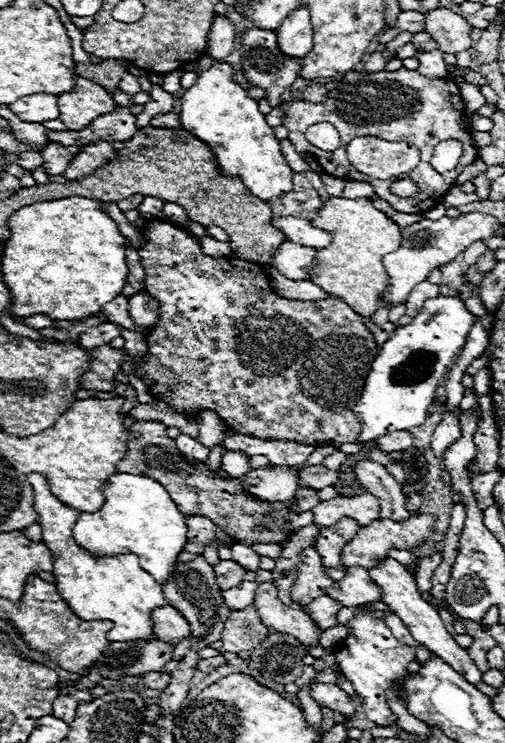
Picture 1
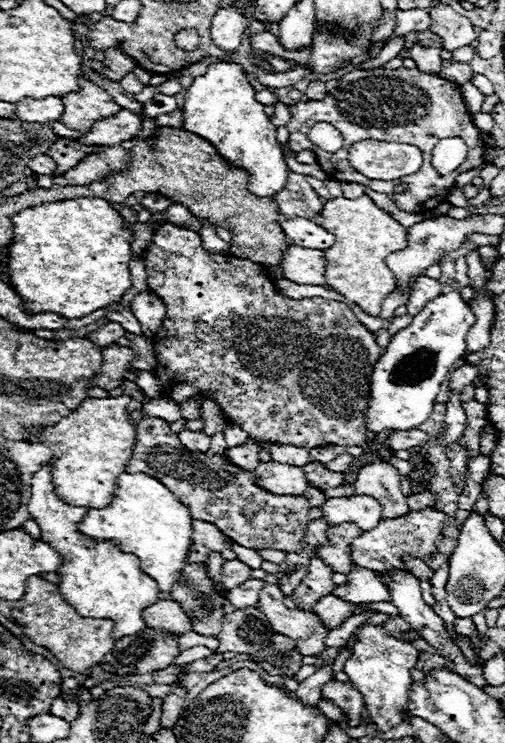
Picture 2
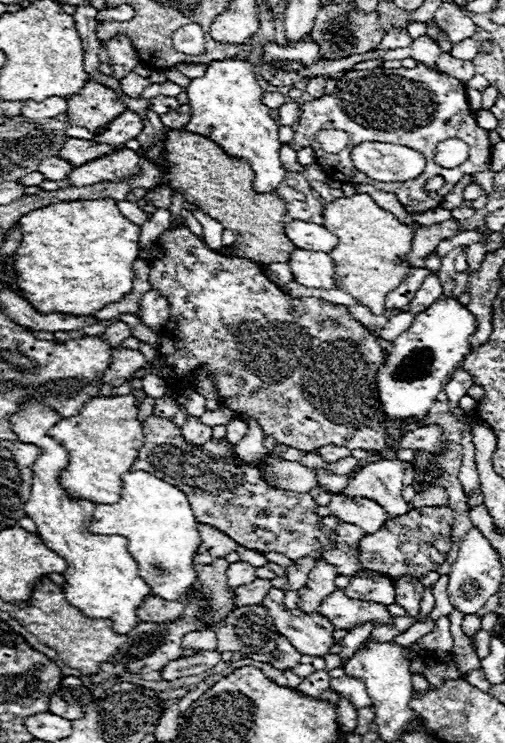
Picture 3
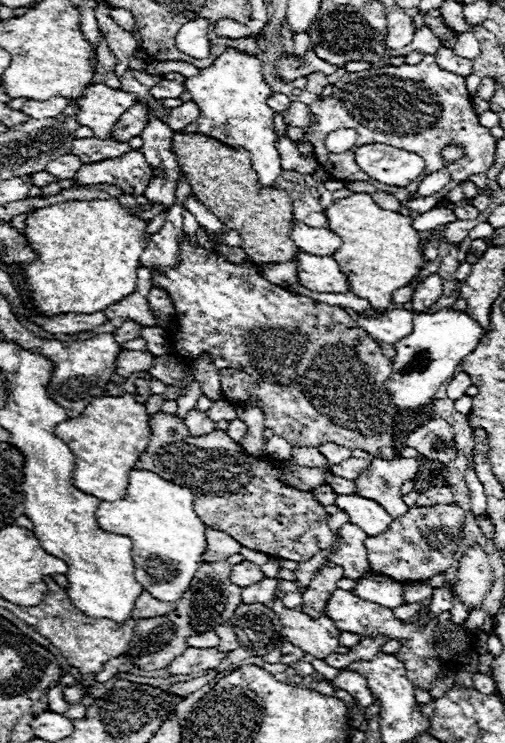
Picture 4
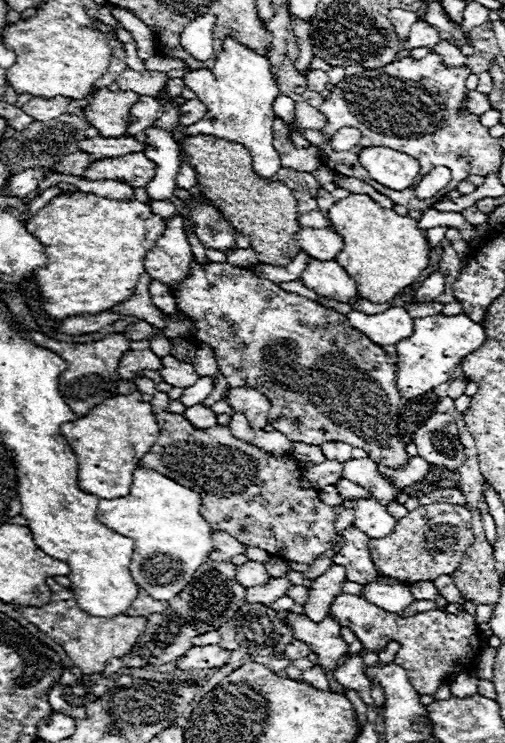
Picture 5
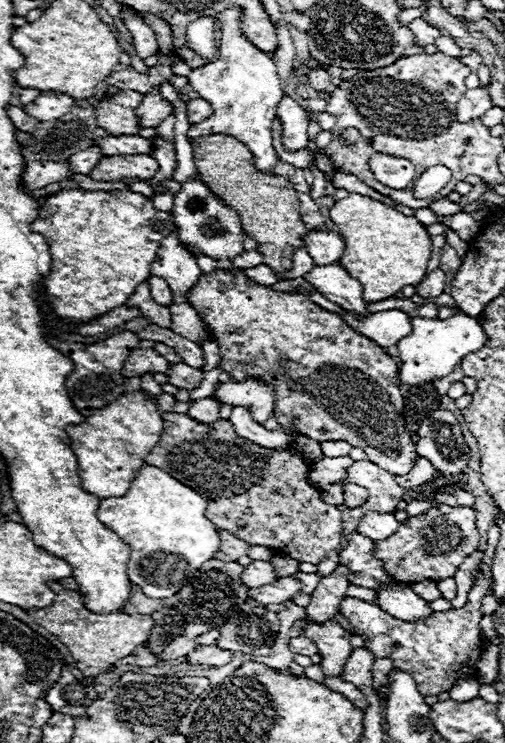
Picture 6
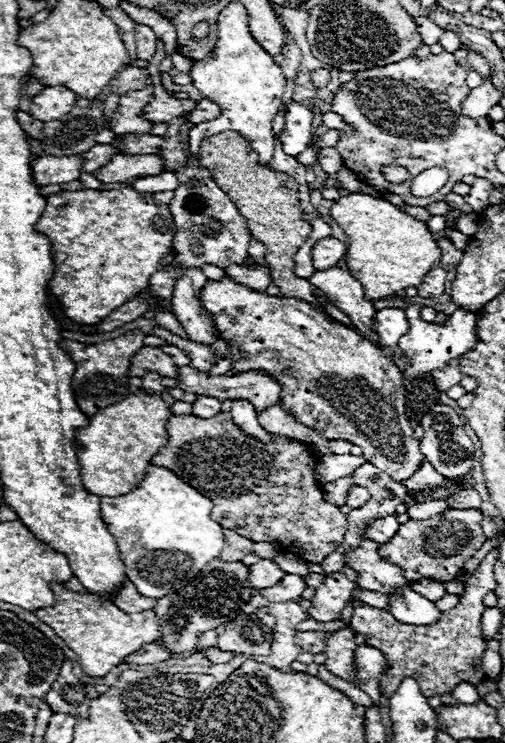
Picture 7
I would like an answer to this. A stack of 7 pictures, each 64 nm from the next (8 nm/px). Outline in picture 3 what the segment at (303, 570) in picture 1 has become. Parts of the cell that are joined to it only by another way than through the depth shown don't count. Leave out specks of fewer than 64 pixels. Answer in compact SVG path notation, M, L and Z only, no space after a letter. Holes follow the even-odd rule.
M320 560L320 564L316 564L316 568L312 568L312 572L308 576L308 584L298 590L298 594L300 594L298 608L304 612L316 612L320 602L336 590L336 584L334 584L336 576L338 576L336 568L332 564L326 564L324 560Z

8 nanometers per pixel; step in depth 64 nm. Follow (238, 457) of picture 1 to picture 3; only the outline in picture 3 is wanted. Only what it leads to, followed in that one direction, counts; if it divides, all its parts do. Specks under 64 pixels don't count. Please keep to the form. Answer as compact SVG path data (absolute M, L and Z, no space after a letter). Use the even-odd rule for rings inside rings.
M252 420L252 422L250 422L250 430L248 430L248 434L244 436L244 440L234 446L234 454L236 454L240 460L244 460L246 464L258 466L258 464L264 460L264 444L262 444L262 442L264 442L262 430L260 430L260 426Z

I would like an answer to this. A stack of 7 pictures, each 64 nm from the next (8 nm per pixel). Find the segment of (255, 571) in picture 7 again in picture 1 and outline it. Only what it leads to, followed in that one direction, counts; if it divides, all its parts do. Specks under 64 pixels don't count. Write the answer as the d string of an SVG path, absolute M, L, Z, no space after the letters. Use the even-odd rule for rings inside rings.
M220 560L220 564L214 566L214 572L216 572L216 584L220 590L228 590L240 584L242 576L246 574L246 570L234 560Z

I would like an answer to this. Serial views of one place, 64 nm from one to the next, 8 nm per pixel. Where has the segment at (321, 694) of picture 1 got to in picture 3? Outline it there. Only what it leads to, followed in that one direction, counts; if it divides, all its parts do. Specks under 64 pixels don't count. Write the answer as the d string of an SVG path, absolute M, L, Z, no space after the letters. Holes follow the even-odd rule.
M344 676L344 678L332 678L330 680L330 690L334 690L338 696L350 700L354 704L356 710L360 708L366 708L372 704L370 696L366 694L366 688L360 680L356 678L350 678L350 676Z

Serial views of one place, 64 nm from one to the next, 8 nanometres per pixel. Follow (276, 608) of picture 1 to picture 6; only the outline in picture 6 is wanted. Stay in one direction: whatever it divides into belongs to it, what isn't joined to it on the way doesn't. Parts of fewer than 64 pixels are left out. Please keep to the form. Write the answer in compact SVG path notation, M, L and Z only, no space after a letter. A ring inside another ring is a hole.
M328 620L324 624L308 622L302 630L302 636L308 636L314 644L318 644L318 654L322 656L320 666L324 674L338 676L352 654L348 632L344 632L338 622Z

